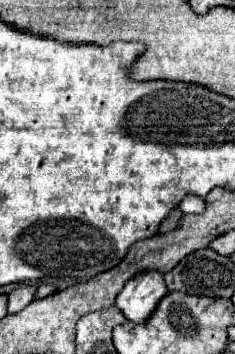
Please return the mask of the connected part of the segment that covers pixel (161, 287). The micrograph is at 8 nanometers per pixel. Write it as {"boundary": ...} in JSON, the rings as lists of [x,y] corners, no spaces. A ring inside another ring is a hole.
{"boundary":[[[139,273],[115,299],[115,307],[133,323],[145,323],[167,289],[161,273]]]}

